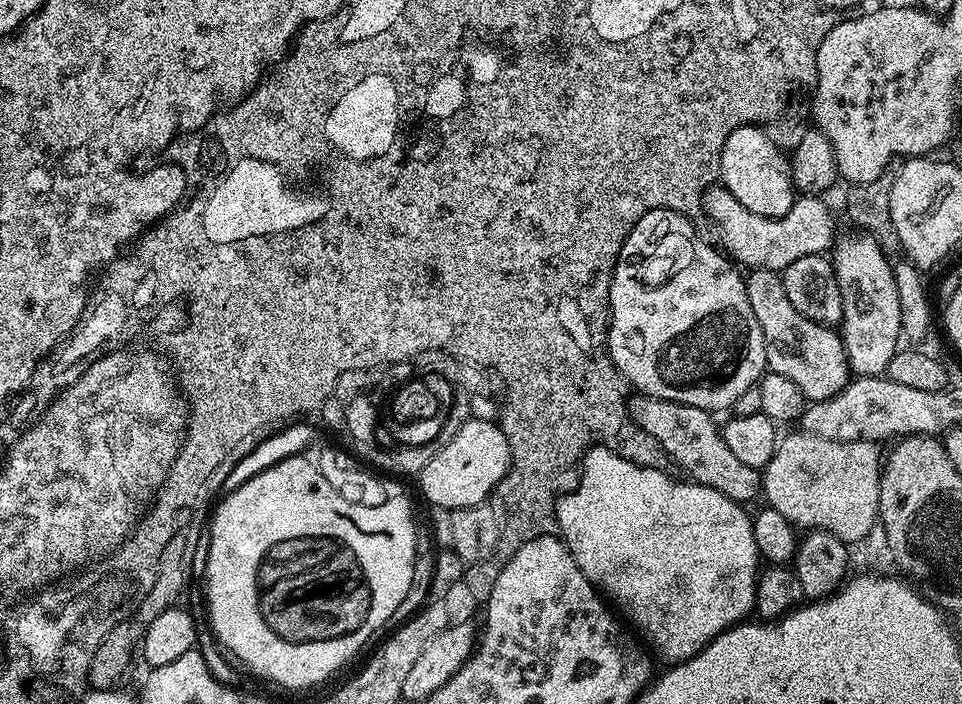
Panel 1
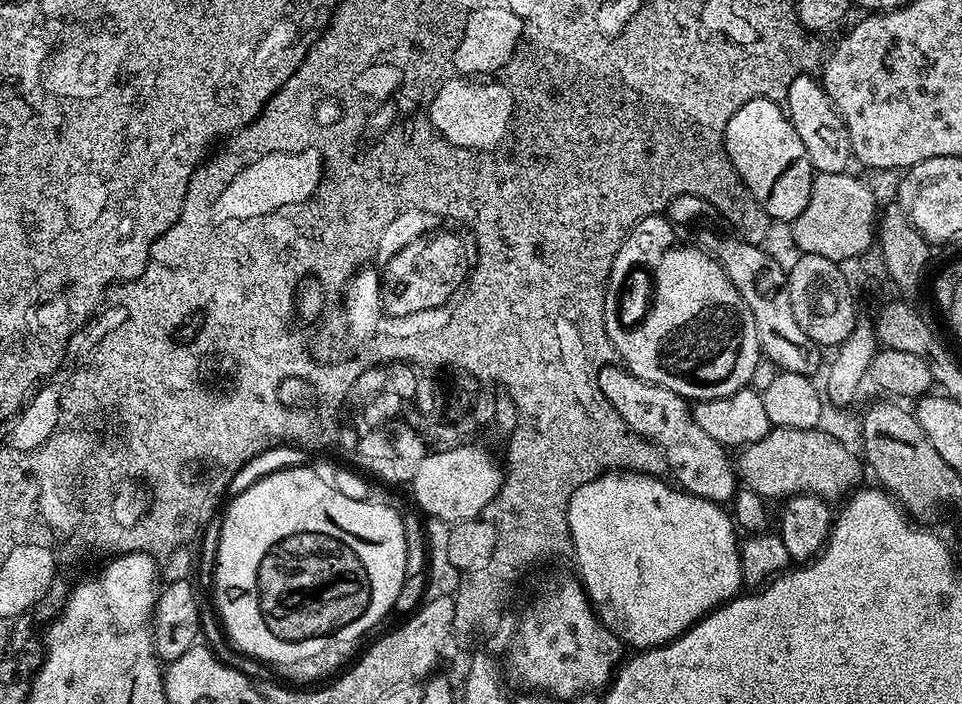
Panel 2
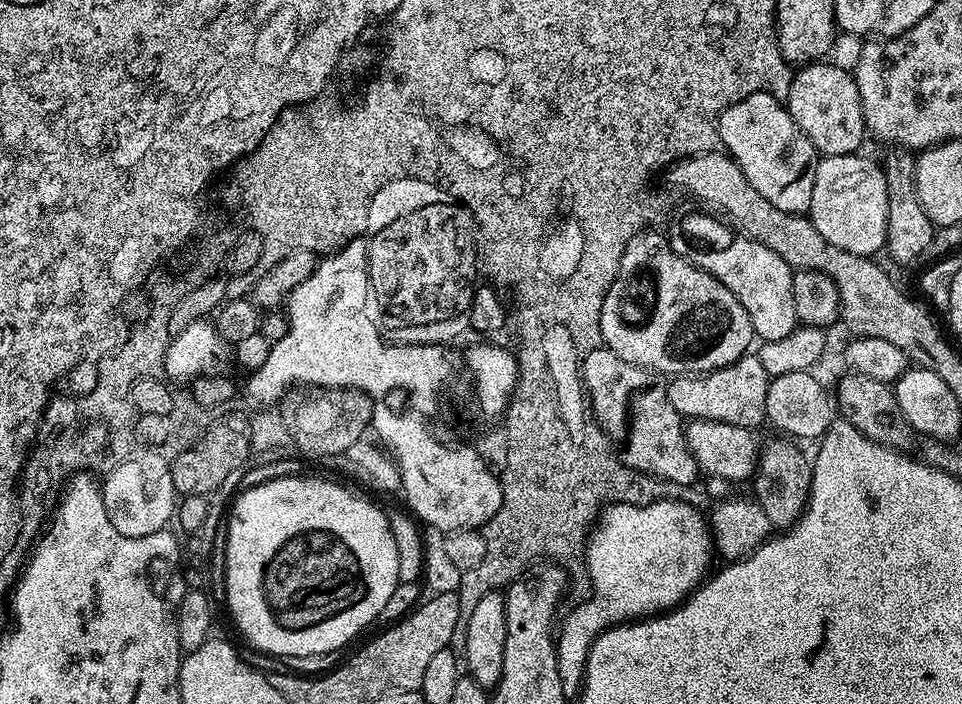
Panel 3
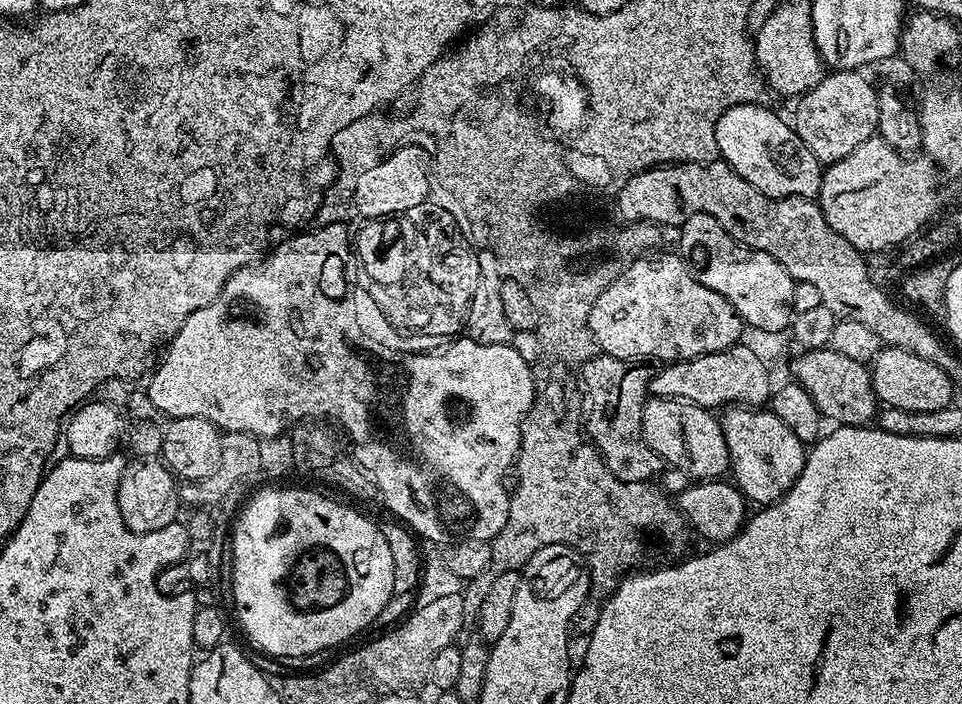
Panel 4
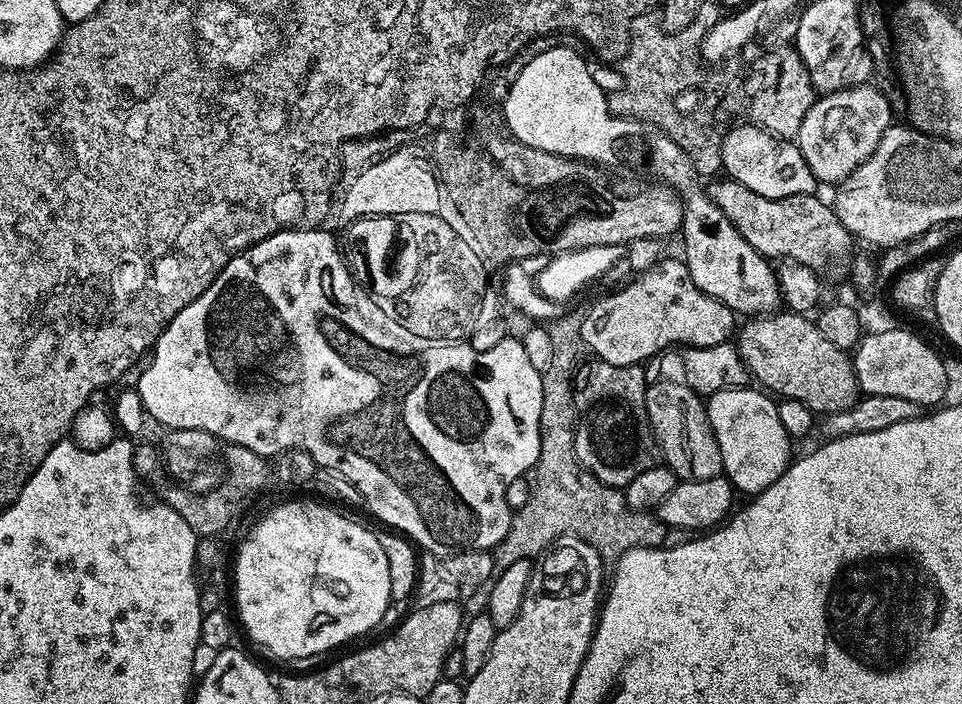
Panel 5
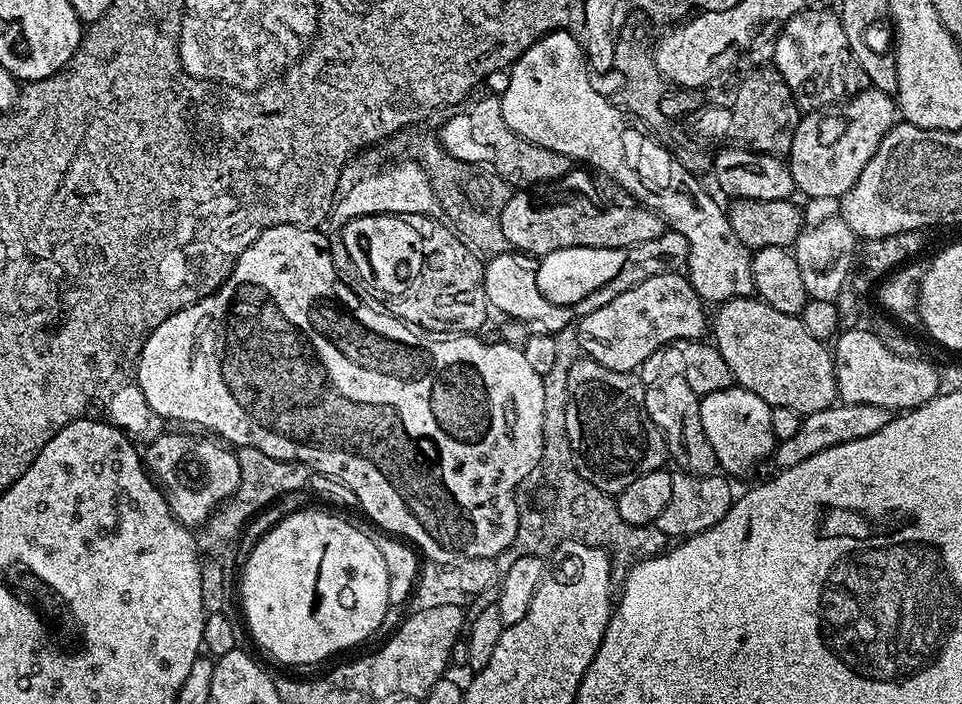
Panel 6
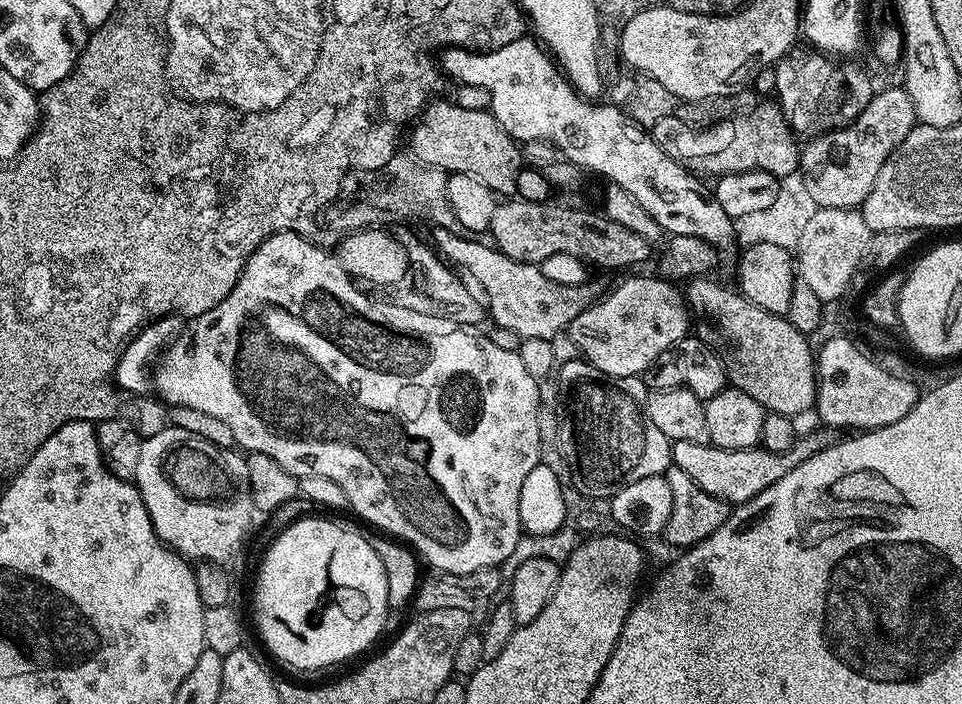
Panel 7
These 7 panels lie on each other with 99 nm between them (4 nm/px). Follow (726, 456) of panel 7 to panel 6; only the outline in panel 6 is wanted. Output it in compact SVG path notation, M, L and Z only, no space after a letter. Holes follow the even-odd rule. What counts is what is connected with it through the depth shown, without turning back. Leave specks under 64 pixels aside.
M837 402L826 410L812 412L801 419L793 436L777 443L774 453L775 467L781 469L798 466L798 462L806 462L806 458L814 458L814 454L830 450L830 446L842 446L846 442L870 438L870 434L878 434L878 430L882 430L882 426L889 424L893 418L894 412L891 408L843 402Z

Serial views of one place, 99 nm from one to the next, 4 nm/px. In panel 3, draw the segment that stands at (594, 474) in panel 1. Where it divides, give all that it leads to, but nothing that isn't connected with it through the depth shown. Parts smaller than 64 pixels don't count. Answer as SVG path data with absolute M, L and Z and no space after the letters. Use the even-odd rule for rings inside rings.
M655 500L652 504L646 506L634 506L633 504L609 504L598 517L598 523L591 529L588 546L586 549L586 559L588 561L588 573L590 574L590 582L592 583L592 598L584 604L575 605L571 610L572 613L564 620L564 629L559 629L556 645L556 661L558 662L558 678L567 681L570 674L572 664L577 670L583 669L584 663L588 661L588 650L592 647L593 640L600 635L601 632L615 628L617 624L626 624L633 620L642 620L649 616L661 615L684 603L688 593L695 592L700 587L702 581L709 575L710 569L713 567L712 556L714 557L714 541L710 531L709 521L700 513L699 507L683 504L680 500Z

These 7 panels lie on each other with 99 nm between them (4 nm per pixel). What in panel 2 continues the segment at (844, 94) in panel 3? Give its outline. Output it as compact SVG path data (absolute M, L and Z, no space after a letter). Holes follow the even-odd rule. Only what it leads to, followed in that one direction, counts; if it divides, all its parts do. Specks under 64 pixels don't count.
M808 75L796 76L794 82L790 82L788 87L786 108L790 113L792 125L798 130L802 138L802 146L806 146L806 154L817 173L848 172L850 168L848 163L853 163L854 157L846 126L823 83L817 77L815 80L814 77Z

